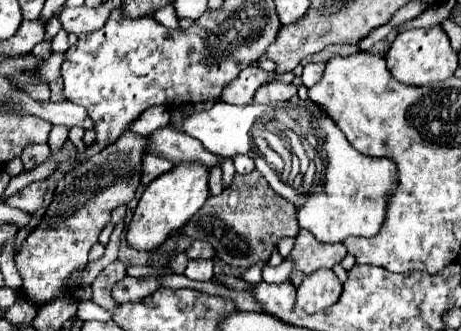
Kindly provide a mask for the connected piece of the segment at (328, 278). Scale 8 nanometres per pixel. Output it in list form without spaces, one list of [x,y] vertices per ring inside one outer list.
[[[332,269],[308,275],[298,287],[296,307],[304,311],[324,311],[332,307],[342,295],[342,283]]]

